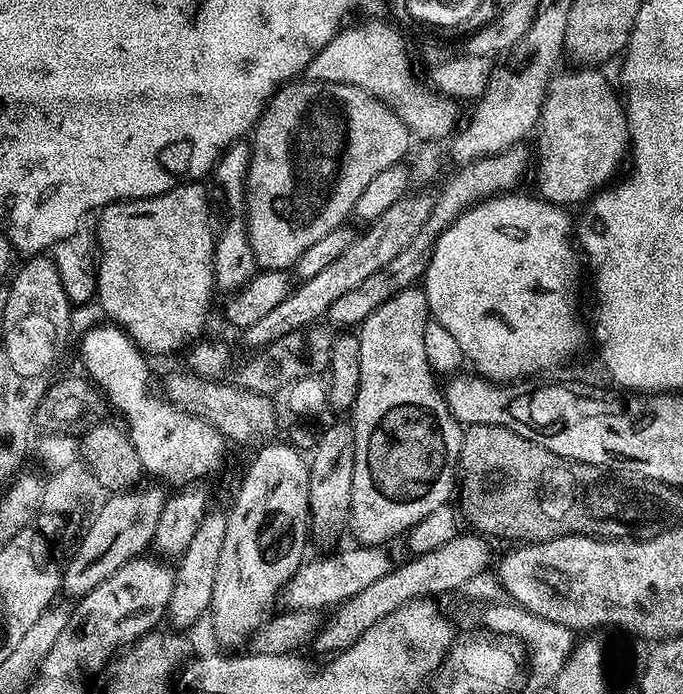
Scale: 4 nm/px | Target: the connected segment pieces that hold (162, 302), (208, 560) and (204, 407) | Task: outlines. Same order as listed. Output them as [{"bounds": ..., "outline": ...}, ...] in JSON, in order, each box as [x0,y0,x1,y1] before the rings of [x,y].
[{"bounds":[95,182,216,357],"outline":[[[189,182],[179,184],[177,188],[171,188],[169,192],[163,192],[157,196],[147,196],[141,200],[117,200],[108,204],[105,208],[99,209],[99,220],[97,222],[97,232],[95,243],[98,245],[98,258],[100,254],[100,266],[95,269],[96,290],[95,295],[100,300],[100,308],[109,316],[111,323],[117,328],[121,328],[130,337],[141,352],[149,357],[156,355],[174,354],[179,348],[184,348],[200,331],[204,328],[204,323],[208,320],[208,306],[212,302],[212,292],[214,293],[214,281],[212,278],[212,251],[216,245],[214,235],[214,224],[208,221],[208,192],[205,185],[200,182]]]},{"bounds":[167,505,227,629],"outline":[[[211,505],[207,514],[202,518],[193,541],[181,553],[175,569],[175,586],[168,603],[167,617],[176,622],[179,629],[192,625],[203,613],[211,609],[214,577],[218,570],[219,555],[222,554],[222,545],[225,542],[227,511],[222,507]]]},{"bounds":[163,370,276,442],"outline":[[[176,370],[167,378],[163,391],[165,397],[184,412],[202,417],[209,424],[213,424],[227,441],[262,442],[269,439],[276,426],[274,400],[239,384],[232,384],[206,380],[192,372]]]}]

